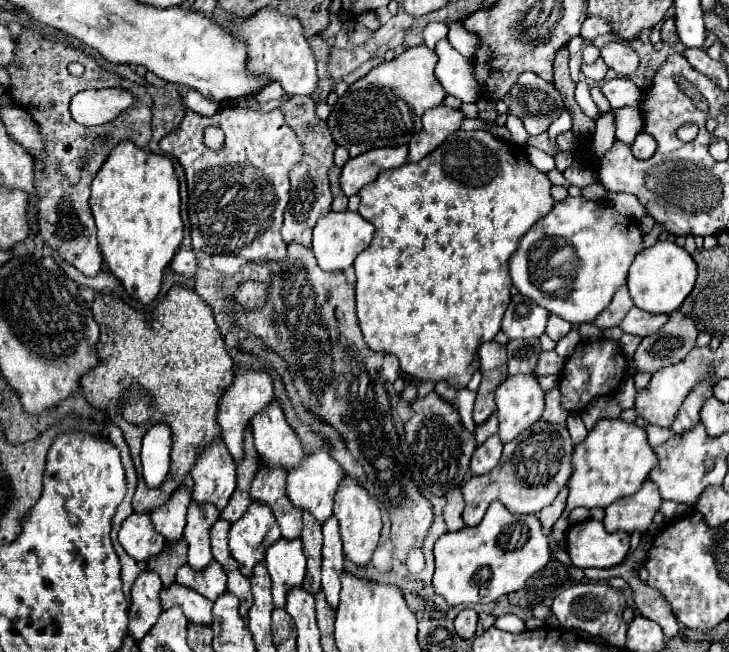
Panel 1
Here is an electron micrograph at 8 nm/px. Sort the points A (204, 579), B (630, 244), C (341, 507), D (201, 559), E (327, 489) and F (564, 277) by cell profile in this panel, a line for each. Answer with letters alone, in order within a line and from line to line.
A
B F
C
D
E

